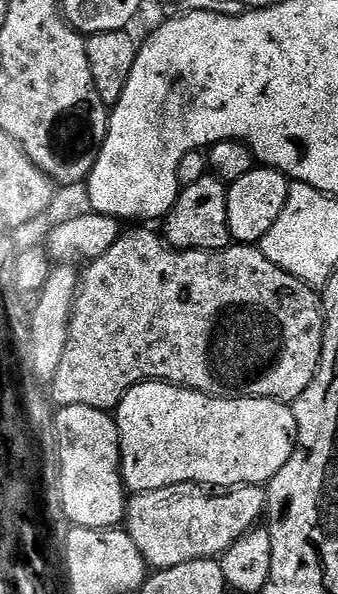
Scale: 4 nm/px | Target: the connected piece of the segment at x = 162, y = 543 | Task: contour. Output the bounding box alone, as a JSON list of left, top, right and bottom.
[124,484,267,570]

